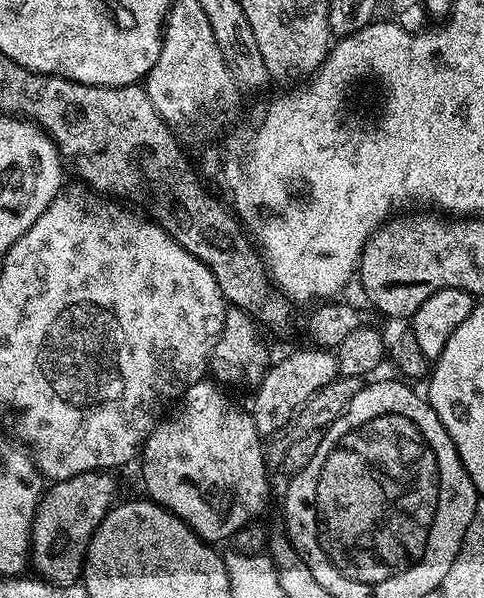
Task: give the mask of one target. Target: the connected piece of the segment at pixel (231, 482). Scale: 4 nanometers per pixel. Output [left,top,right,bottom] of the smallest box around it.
[141,378,269,542]

